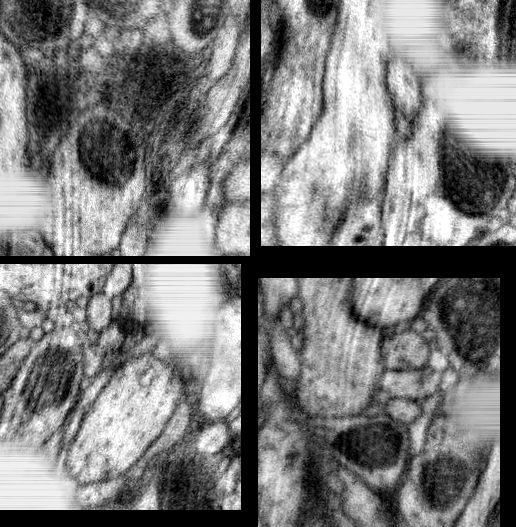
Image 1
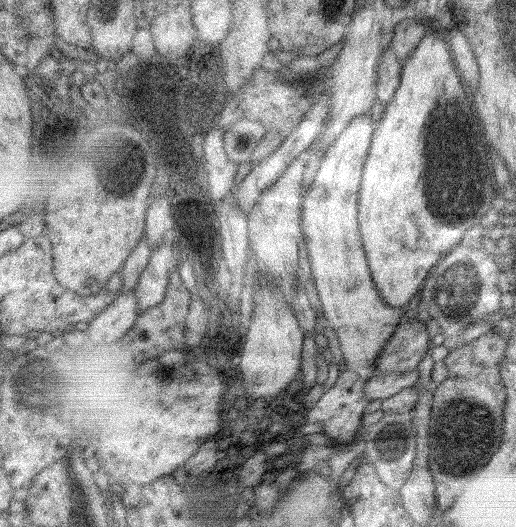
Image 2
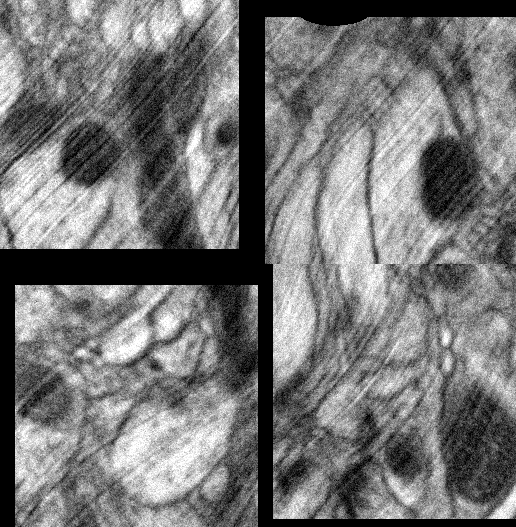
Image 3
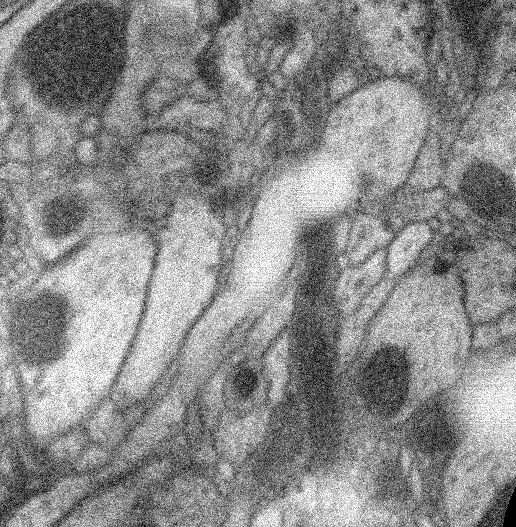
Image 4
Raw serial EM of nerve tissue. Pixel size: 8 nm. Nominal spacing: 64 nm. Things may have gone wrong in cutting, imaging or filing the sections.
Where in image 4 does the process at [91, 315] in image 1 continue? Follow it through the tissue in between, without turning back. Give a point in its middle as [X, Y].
[401, 256]

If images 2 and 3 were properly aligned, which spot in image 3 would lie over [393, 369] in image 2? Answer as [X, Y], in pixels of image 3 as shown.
[401, 358]

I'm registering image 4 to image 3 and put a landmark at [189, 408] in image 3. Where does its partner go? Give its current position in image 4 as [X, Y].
[358, 177]

